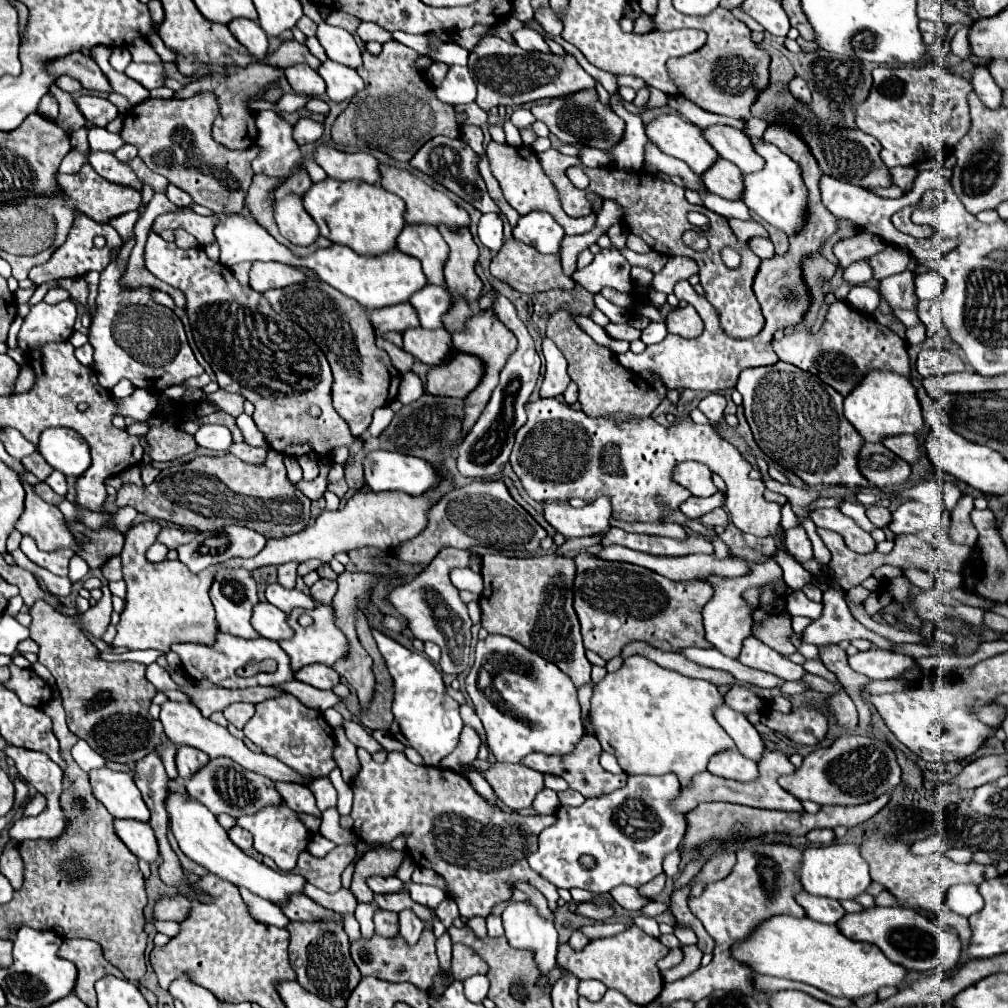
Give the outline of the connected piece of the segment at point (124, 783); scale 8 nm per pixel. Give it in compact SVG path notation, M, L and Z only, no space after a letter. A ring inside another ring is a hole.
M98 768L88 772L94 798L106 806L114 818L134 818L148 822L150 810L146 808L140 790L126 772L116 772L110 768Z

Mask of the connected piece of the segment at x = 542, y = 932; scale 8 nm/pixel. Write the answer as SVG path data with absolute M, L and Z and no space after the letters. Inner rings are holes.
M510 902L502 912L502 920L510 946L532 948L536 952L536 962L542 972L540 984L544 986L548 972L556 966L558 934L554 922L544 920L528 902Z

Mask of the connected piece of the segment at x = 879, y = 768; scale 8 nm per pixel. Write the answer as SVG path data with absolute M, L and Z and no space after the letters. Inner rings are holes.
M842 734L836 738L836 742L830 748L818 748L812 754L808 754L802 760L802 766L784 778L778 778L778 784L784 790L788 790L792 796L796 796L798 800L810 800L820 806L824 806L824 804L850 806L850 804L870 802L870 800L878 798L880 794L896 788L900 784L900 776L902 776L902 770L898 766L896 752L886 742L882 742L878 738L862 736L862 734Z

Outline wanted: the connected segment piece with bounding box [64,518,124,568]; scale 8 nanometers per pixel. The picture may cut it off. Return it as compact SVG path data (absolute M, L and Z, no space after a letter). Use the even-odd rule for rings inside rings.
M64 518L64 522L78 542L76 554L80 558L84 558L90 568L100 568L110 556L120 554L124 536L114 526L106 524L98 530L92 530L86 524L82 524L80 520Z

